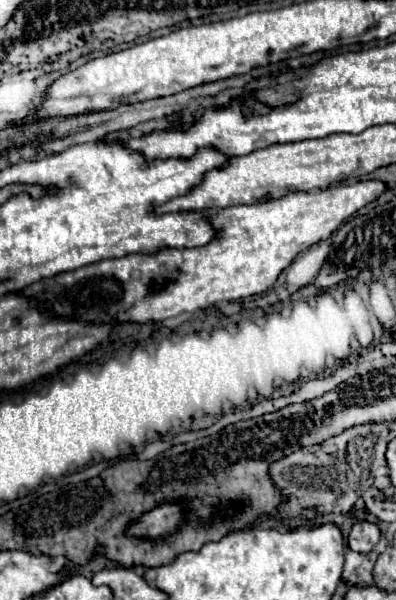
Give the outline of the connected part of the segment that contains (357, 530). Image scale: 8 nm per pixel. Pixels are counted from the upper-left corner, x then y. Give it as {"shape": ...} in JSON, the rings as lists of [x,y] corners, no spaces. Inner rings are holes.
{"shape":[[[360,520],[352,526],[352,530],[348,534],[348,546],[356,552],[366,554],[378,544],[378,538],[380,538],[380,528],[372,522]]]}

